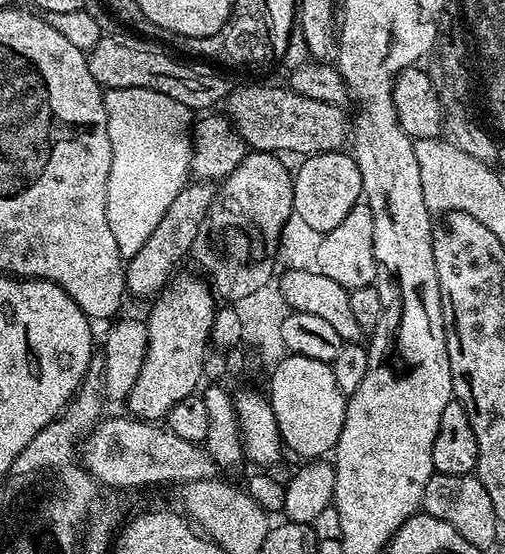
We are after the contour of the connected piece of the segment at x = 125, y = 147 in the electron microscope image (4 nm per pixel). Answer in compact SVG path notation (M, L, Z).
M115 88L114 90L105 90L105 111L107 112L107 132L111 140L111 172L109 173L109 183L107 184L107 224L111 224L111 233L115 235L115 244L119 244L119 252L122 259L128 260L147 244L147 236L155 232L155 224L163 220L163 212L171 208L171 200L179 196L179 192L190 181L191 156L193 155L193 143L191 141L191 111L183 104L171 100L171 96L163 96L163 92L151 92L147 88Z

